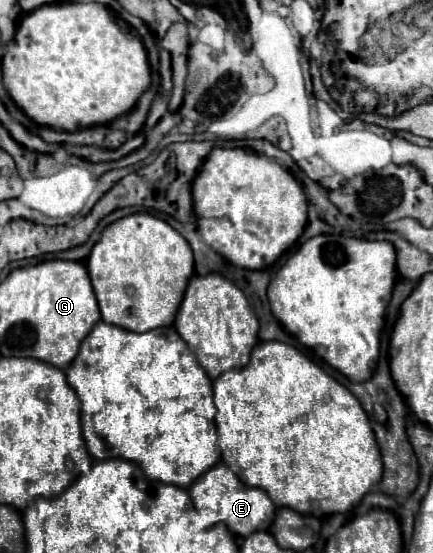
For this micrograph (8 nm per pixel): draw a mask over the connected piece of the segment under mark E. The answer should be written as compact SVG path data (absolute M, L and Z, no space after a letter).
M217 463L205 475L201 475L189 487L189 495L193 497L197 509L213 509L219 515L219 521L223 521L231 533L241 537L247 537L253 531L269 531L275 519L275 505L269 495L265 495L261 489L245 487L245 483L241 483L237 475L233 475L233 471L229 471L229 467L223 463Z

